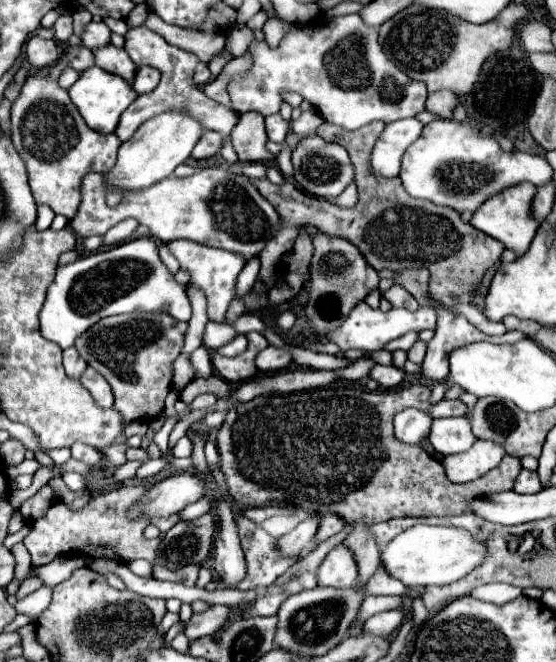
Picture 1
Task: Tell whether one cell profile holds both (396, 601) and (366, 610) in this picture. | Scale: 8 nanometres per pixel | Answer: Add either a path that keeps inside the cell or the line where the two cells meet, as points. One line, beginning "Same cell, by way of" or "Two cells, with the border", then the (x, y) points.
Same cell, by way of (381, 603)

